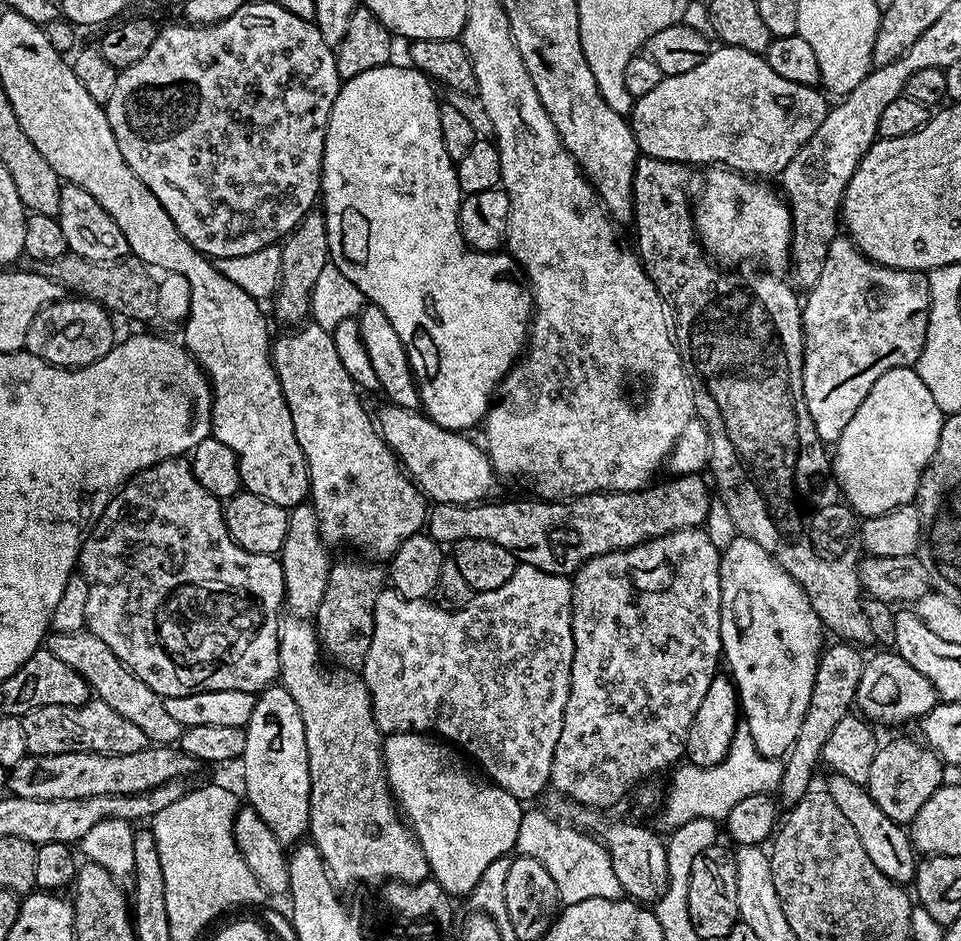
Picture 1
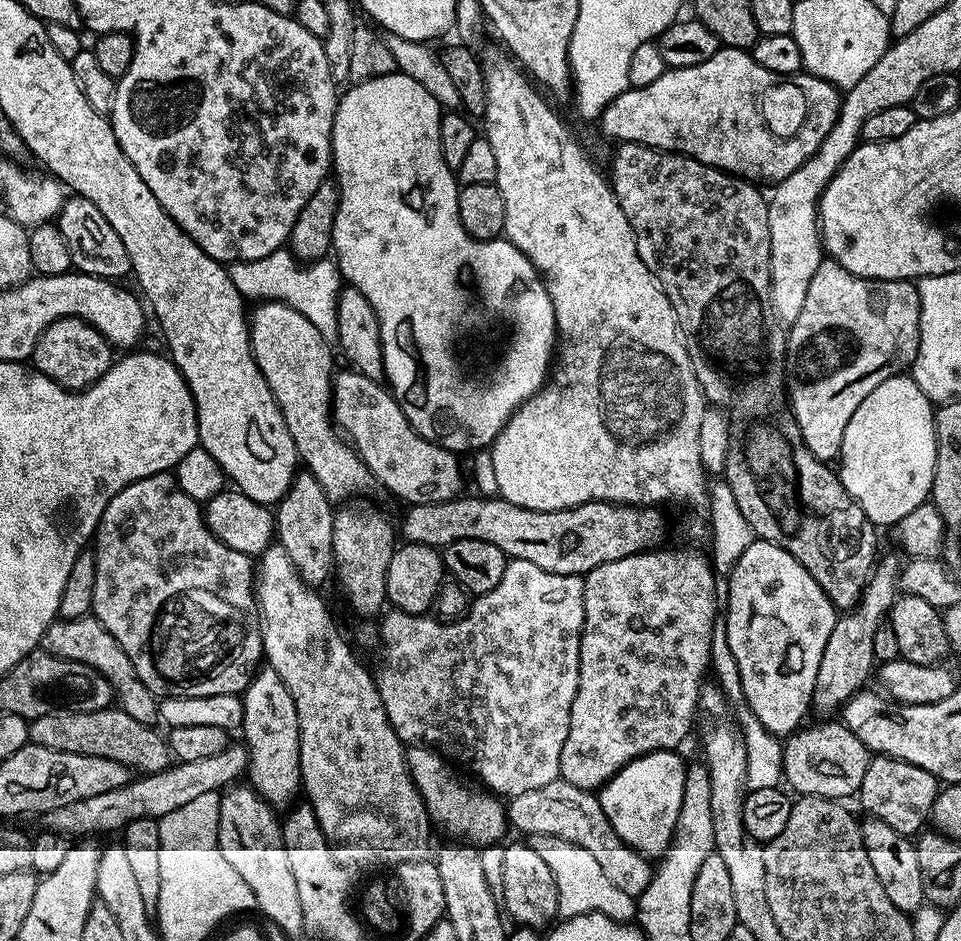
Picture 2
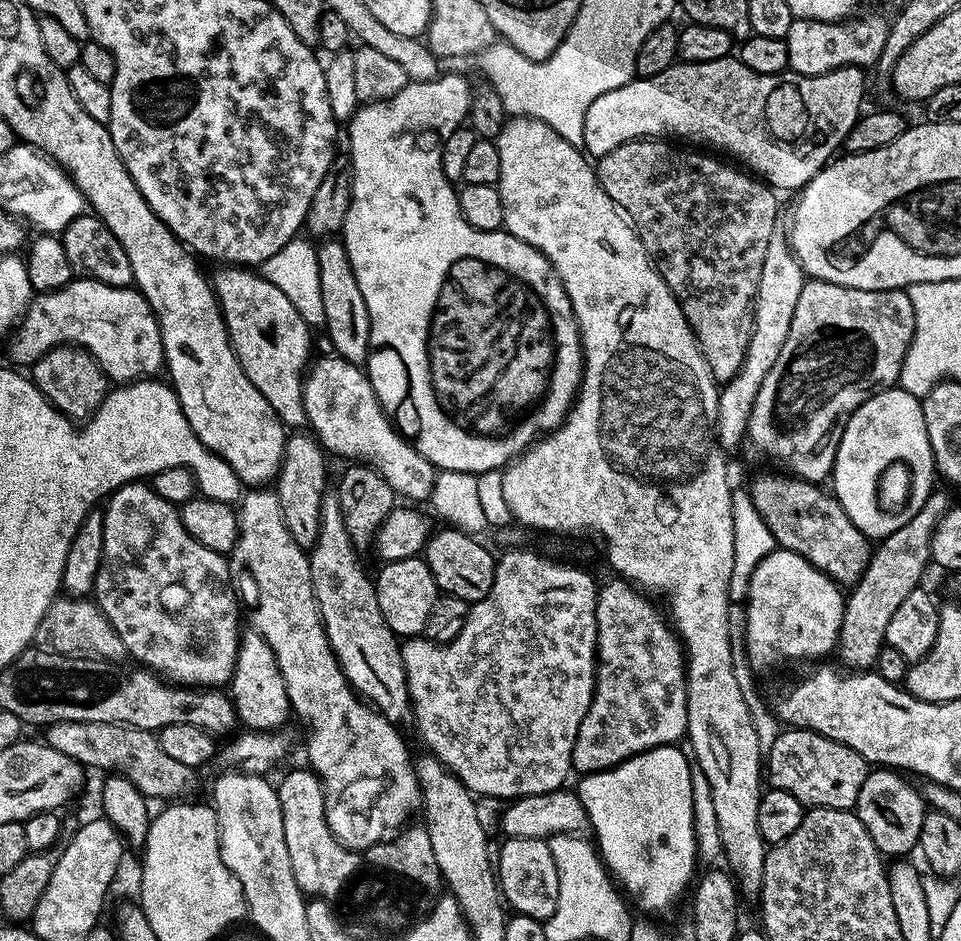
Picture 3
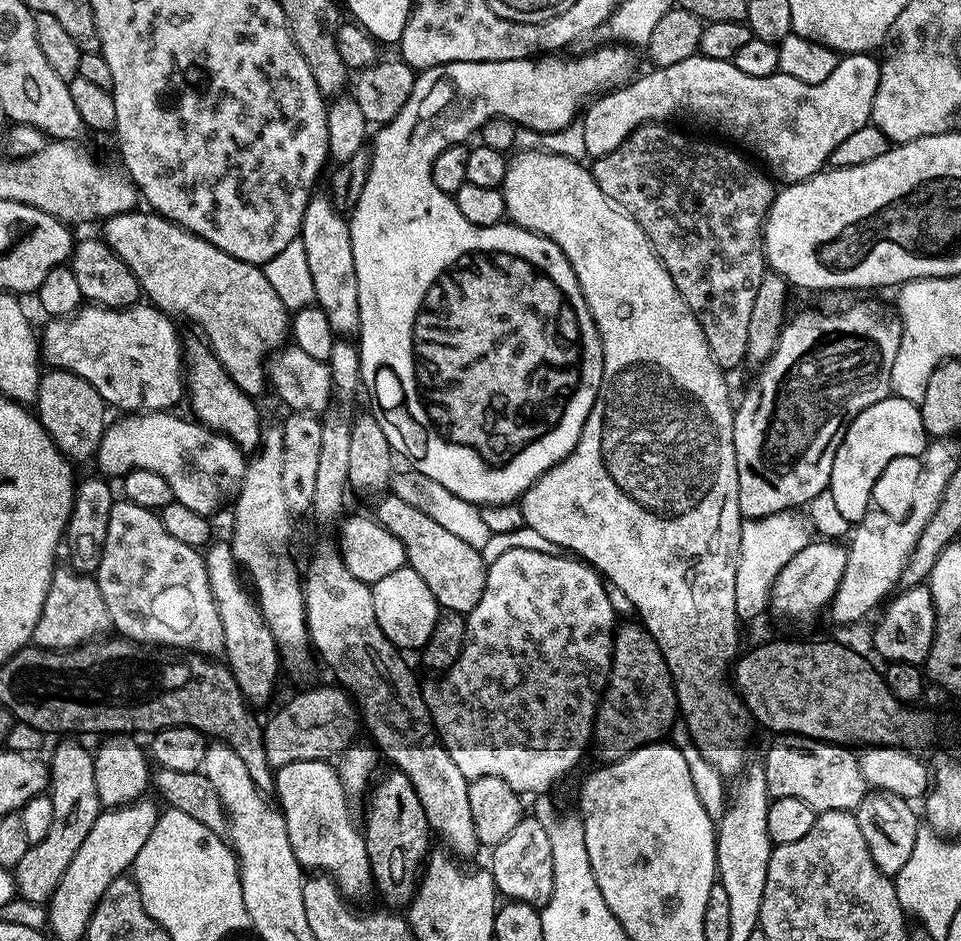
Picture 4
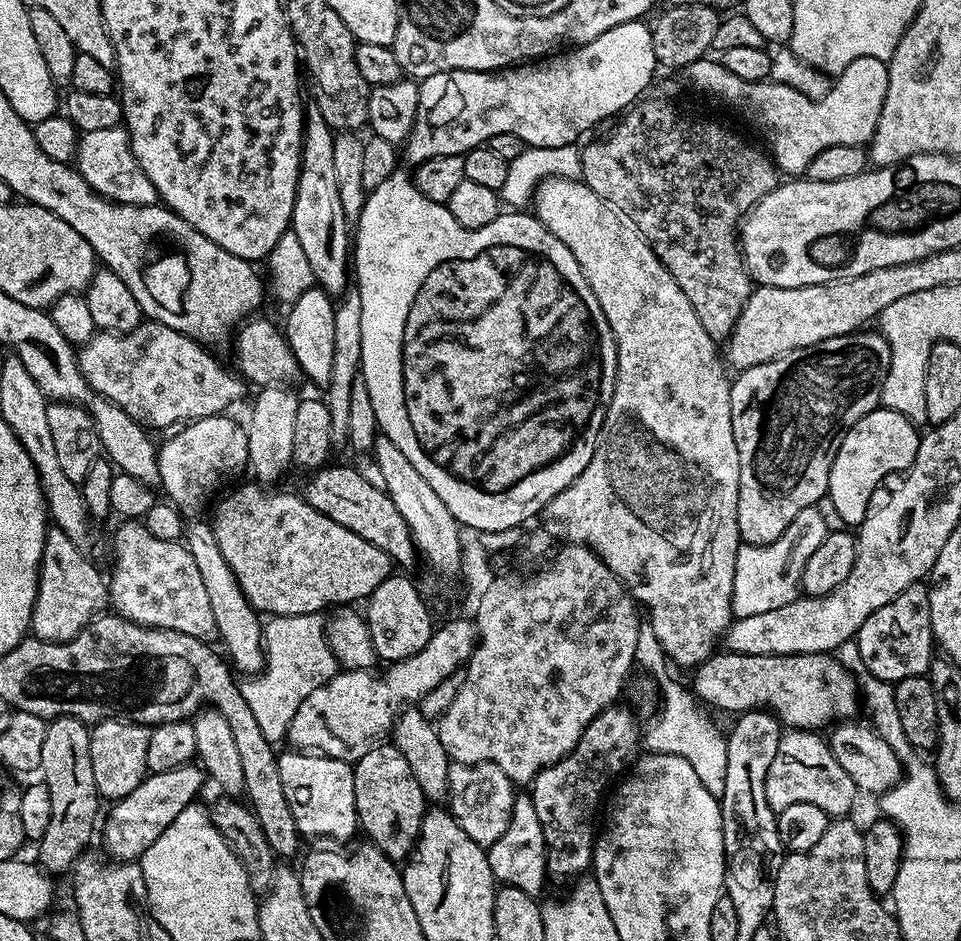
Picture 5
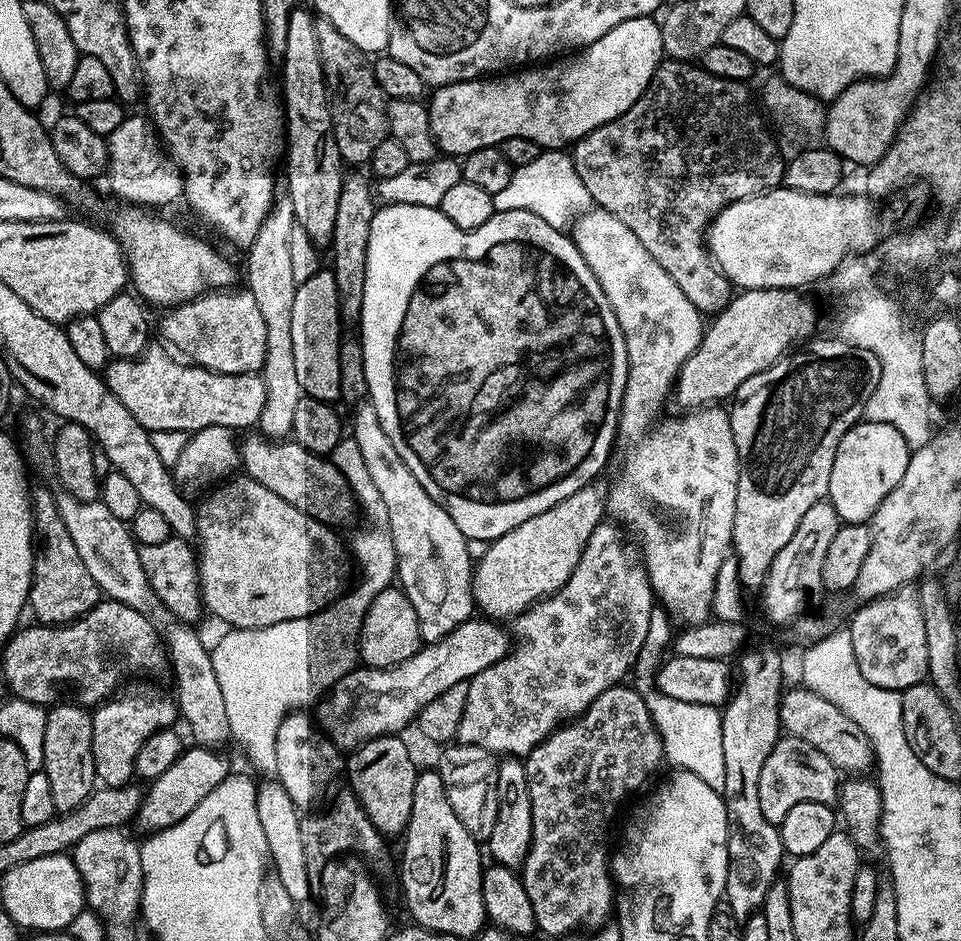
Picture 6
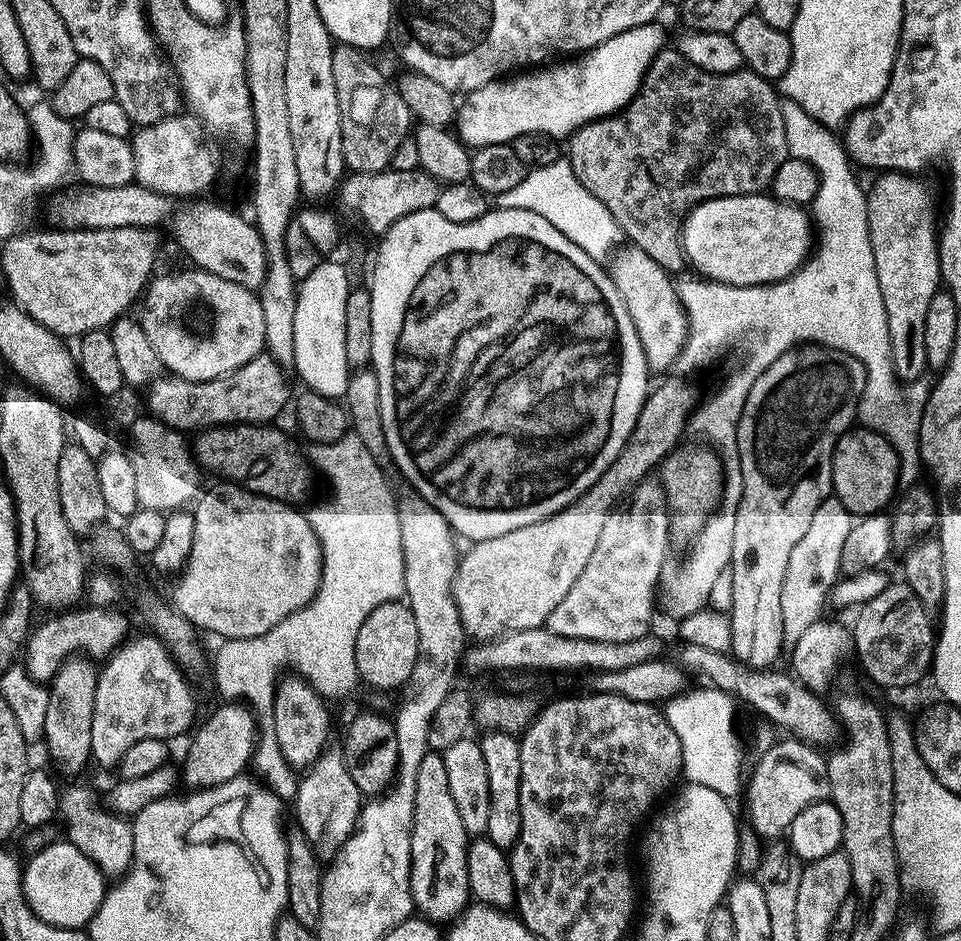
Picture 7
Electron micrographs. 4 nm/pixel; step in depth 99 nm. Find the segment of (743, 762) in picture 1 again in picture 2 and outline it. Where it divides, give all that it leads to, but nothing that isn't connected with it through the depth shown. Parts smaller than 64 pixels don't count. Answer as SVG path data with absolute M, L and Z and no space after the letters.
M717 619L714 630L712 631L712 663L711 671L716 672L715 679L724 690L725 696L728 698L729 705L738 706L736 716L734 712L734 720L738 725L746 746L746 774L748 775L749 791L754 789L772 789L779 787L783 781L784 754L783 743L777 736L773 736L758 721L754 715L754 710L750 710L750 706L746 704L746 694L742 690L742 674L738 674L738 662L734 658L734 653L730 651L730 637L726 635L726 619Z

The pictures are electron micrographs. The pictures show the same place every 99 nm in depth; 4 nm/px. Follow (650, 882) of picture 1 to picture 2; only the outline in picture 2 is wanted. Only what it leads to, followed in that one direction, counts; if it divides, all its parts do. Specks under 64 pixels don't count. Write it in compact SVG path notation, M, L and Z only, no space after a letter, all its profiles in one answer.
M558 779L539 790L526 790L526 794L511 797L507 801L506 811L509 825L525 832L525 837L553 836L574 846L582 846L582 850L586 850L598 861L598 866L602 866L602 874L606 874L606 879L615 888L622 890L622 894L638 898L646 886L650 886L653 865L630 846L626 846L618 834L614 834L595 791L570 786L570 782Z

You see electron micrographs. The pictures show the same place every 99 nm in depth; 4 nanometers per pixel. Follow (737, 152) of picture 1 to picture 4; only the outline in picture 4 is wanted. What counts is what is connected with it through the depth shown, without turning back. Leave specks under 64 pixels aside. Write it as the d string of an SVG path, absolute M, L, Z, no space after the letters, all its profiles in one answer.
M697 54L686 58L686 62L677 62L675 66L653 67L652 72L646 73L645 76L637 75L597 95L583 113L580 124L582 138L586 138L588 156L595 158L610 154L610 150L622 146L628 135L644 124L662 124L680 119L693 120L704 128L713 128L714 131L729 136L724 138L733 145L749 153L757 152L764 159L763 167L777 181L784 180L780 182L785 185L797 184L809 180L821 171L827 165L828 156L834 150L834 146L838 146L838 142L844 141L848 135L854 134L854 130L871 121L871 100L876 90L872 86L860 88L860 60L861 57L856 54L841 55L838 66L834 66L834 74L830 74L826 82L807 84L798 82L798 78L790 78L782 71L770 74L766 78L753 78L743 70L738 70L738 66L734 66L731 60L715 60Z

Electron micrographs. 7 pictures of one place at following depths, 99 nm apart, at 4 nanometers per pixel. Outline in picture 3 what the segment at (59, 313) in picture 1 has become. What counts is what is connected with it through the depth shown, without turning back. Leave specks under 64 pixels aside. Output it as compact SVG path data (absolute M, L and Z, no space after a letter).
M62 344L44 353L35 364L31 365L30 378L38 386L40 393L73 422L83 422L92 413L98 411L104 397L110 391L110 381L104 375L95 356L86 348Z

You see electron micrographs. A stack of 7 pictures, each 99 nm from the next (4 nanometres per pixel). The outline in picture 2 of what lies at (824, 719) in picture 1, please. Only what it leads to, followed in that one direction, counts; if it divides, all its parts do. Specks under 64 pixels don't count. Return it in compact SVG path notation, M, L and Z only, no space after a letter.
M899 555L896 556L879 557L860 600L855 608L845 611L837 619L834 634L830 634L830 642L826 642L826 650L822 652L822 663L818 666L818 678L814 682L812 695L812 708L824 715L821 717L835 717L832 715L835 712L837 715L849 700L859 692L865 691L867 684L864 683L871 676L873 679L874 669L878 664L874 654L874 634L885 625L892 610L892 603L898 599L902 560L899 560Z

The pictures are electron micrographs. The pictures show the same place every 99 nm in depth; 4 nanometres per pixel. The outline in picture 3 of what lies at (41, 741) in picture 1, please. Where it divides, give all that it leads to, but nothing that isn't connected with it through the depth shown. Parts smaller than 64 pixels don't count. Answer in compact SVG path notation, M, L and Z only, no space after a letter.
M54 722L43 729L43 743L50 745L58 754L74 758L85 769L101 768L104 774L119 774L134 782L136 789L145 798L160 802L176 802L188 798L196 788L197 769L182 766L182 762L170 758L162 750L156 732L135 728L129 724L110 722Z

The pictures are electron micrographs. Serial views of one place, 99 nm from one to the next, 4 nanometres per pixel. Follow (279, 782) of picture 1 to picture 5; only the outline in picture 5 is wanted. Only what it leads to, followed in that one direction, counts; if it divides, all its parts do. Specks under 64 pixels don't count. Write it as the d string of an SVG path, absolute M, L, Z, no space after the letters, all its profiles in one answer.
M204 518L189 519L184 525L182 543L190 550L190 558L194 558L198 574L202 574L206 595L210 597L210 610L214 610L216 636L224 643L223 651L227 659L243 674L261 672L264 668L264 624L261 613L252 608L246 594L242 594L238 578L234 578L234 570L230 570L230 562L222 558L222 549L218 546L218 538L214 538L211 523Z

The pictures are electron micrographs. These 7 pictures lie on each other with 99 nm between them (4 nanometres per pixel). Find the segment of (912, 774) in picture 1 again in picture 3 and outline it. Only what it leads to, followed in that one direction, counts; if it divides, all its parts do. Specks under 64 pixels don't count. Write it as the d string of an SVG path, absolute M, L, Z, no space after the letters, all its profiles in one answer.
M880 766L869 771L866 782L862 782L862 790L858 790L854 811L885 858L907 857L904 855L920 843L926 805L921 789L915 788L907 779L911 780L899 771Z

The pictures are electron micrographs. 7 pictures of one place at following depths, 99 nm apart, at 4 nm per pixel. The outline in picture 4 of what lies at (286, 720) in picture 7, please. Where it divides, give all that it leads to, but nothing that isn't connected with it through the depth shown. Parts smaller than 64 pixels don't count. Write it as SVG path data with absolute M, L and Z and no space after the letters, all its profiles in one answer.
M327 760L290 762L290 766L275 769L275 774L274 800L284 815L286 838L290 838L290 850L294 850L300 867L331 876L344 894L360 892L367 884L371 885L373 879L365 835L352 821L352 812L348 809L350 797L336 773L335 763Z

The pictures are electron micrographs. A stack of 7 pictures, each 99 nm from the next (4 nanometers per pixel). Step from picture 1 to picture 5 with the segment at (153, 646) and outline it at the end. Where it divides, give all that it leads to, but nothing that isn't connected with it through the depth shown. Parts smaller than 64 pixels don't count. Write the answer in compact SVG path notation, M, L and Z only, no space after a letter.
M124 520L121 525L112 536L112 552L116 555L116 565L113 566L112 576L110 572L108 580L111 607L127 620L142 624L145 628L169 628L205 642L211 641L216 636L214 610L210 610L210 597L206 595L206 586L202 583L202 574L198 574L194 558L190 558L190 550L183 543L154 538L154 534L150 534L150 530L146 530L140 520Z

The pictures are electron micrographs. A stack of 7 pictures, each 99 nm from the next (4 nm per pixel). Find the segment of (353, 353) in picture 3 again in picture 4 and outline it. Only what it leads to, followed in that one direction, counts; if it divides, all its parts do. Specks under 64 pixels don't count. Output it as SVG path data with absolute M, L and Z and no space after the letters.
M313 194L302 218L298 239L306 246L306 262L314 281L315 303L324 312L337 337L352 338L360 330L358 274L354 270L354 250L345 213L333 204L328 194Z

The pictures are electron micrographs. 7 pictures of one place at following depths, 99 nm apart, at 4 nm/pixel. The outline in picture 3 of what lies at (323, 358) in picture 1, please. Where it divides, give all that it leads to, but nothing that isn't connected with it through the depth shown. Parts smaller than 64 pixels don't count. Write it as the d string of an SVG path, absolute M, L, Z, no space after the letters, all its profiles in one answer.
M220 266L216 273L211 273L210 283L216 294L216 300L220 304L220 313L224 315L224 325L228 331L228 337L232 343L234 354L246 370L246 378L258 386L262 398L270 402L270 406L278 414L278 418L289 429L300 430L305 427L306 417L304 414L304 394L302 391L302 377L309 367L308 355L314 352L313 329L304 321L302 314L294 310L290 298L274 286L274 282L266 282L259 271L249 270L244 266Z

